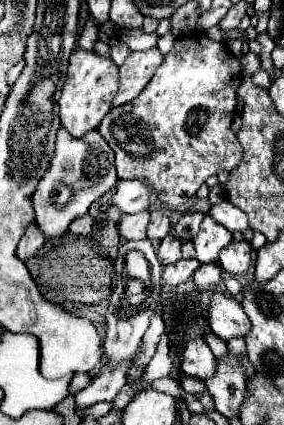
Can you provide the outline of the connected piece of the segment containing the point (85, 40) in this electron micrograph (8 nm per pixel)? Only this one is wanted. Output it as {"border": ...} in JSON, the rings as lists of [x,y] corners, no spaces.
{"border":[[[89,17],[83,31],[81,31],[81,35],[79,35],[79,47],[93,49],[93,43],[97,41],[97,37],[99,37],[99,25],[95,25],[93,17]]]}

